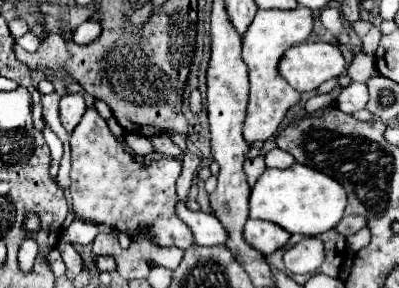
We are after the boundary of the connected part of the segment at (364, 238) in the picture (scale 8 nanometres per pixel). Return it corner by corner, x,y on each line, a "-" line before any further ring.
368,227
362,228
358,233
346,238
346,245
348,248
354,248
358,251
362,247
367,246
370,243
371,233

